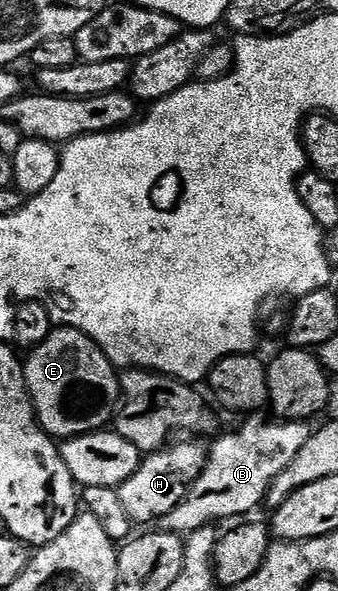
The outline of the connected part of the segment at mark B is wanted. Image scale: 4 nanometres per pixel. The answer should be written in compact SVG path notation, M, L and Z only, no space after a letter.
M254 414L243 419L246 421L231 436L222 436L214 445L209 445L204 470L185 498L166 516L165 531L189 534L213 525L213 520L245 517L242 516L245 512L265 501L270 484L286 469L288 462L296 458L296 450L308 442L312 428L305 420L265 420L264 417Z

